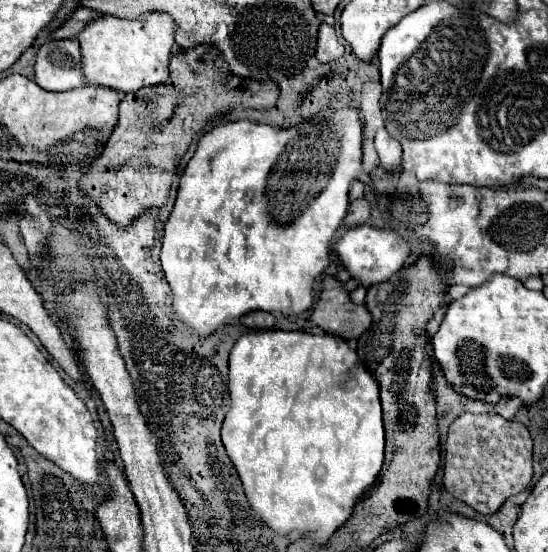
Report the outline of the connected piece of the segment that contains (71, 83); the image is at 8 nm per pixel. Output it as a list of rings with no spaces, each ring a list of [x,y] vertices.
[[[52,40],[40,46],[34,64],[36,84],[44,90],[88,86],[80,76],[80,46],[76,40]]]

